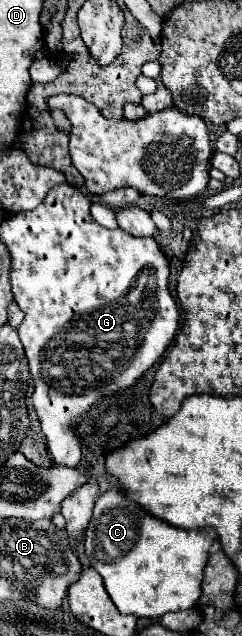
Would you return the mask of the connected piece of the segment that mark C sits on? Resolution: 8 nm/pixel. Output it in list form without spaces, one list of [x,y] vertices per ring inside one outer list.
[[[119,488],[99,496],[93,520],[85,530],[85,554],[101,574],[105,588],[121,614],[139,618],[161,618],[167,612],[195,608],[201,596],[203,568],[209,548],[217,540],[215,528],[181,530],[161,522],[143,506],[129,500]]]

